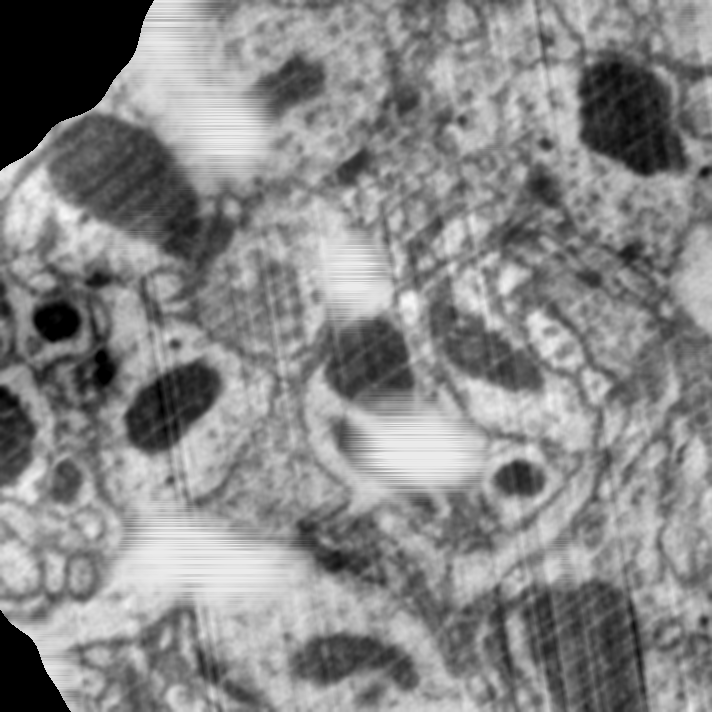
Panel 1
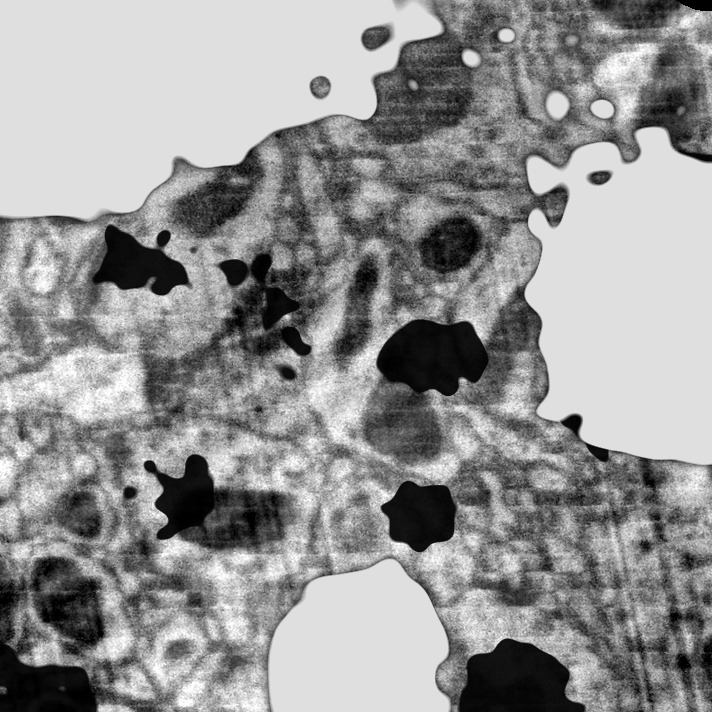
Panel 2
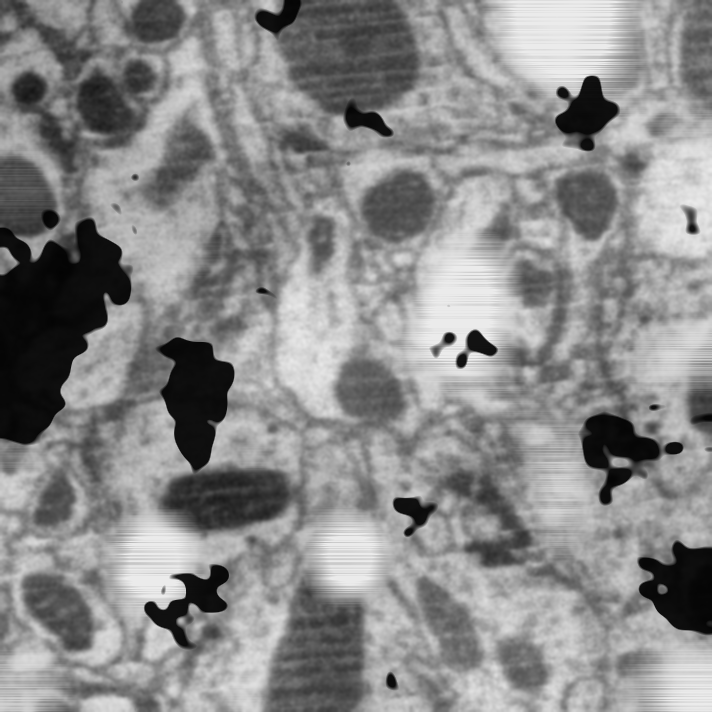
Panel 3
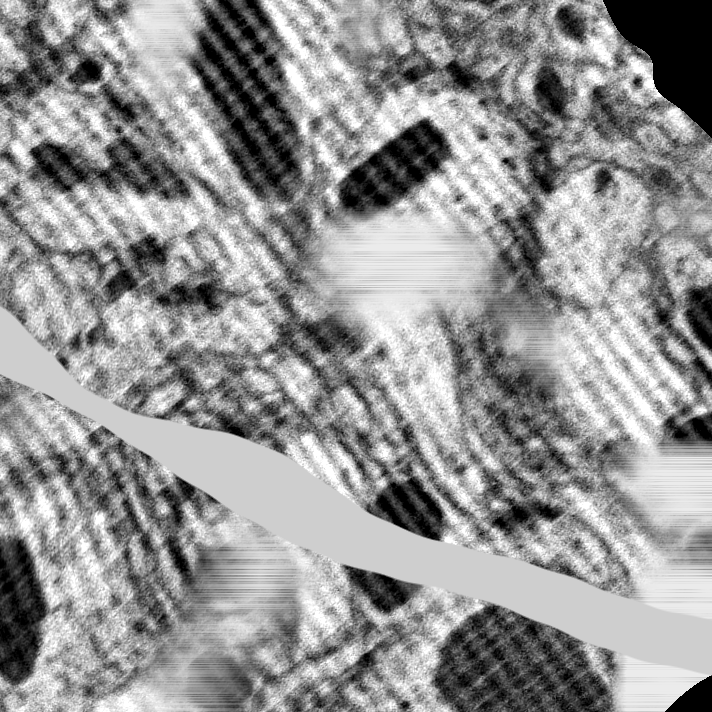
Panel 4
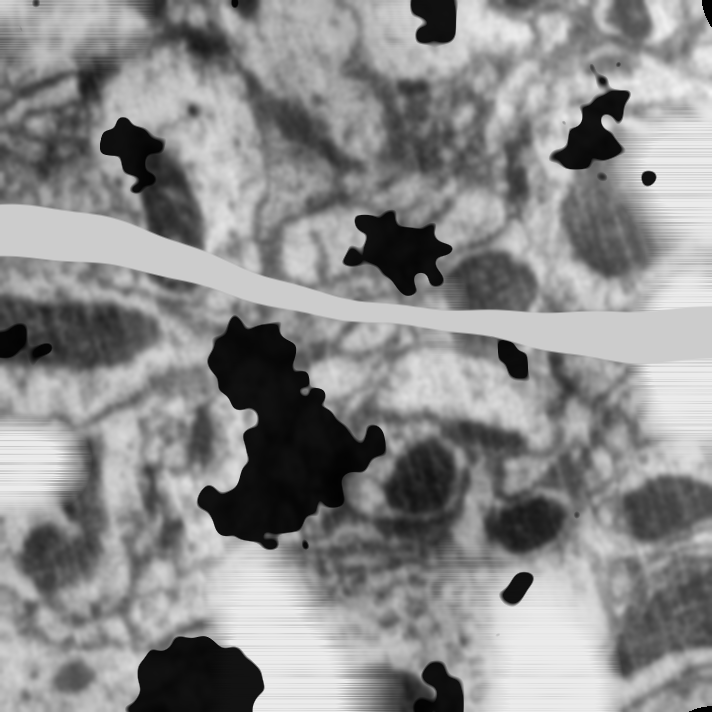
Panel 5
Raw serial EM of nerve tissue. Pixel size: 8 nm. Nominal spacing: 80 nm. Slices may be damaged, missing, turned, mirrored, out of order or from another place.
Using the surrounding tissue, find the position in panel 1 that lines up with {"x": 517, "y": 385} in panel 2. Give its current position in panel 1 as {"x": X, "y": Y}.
{"x": 487, "y": 331}

